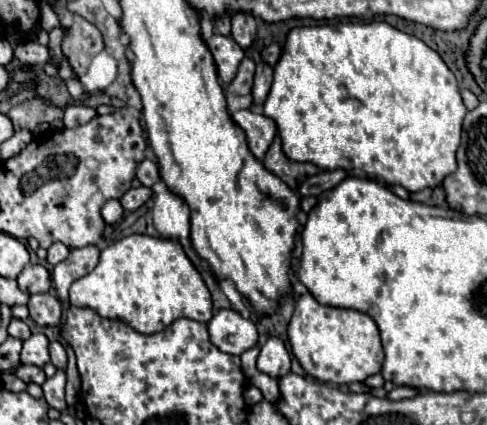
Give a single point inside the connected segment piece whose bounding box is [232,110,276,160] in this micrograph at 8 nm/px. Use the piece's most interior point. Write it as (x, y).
(260, 130)

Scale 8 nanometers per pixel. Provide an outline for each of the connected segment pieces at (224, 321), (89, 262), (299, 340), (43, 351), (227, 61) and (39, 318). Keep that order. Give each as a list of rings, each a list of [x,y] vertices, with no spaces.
[[[218,310],[208,322],[210,342],[226,354],[242,354],[258,342],[252,320],[242,318],[236,310]]]
[[[84,246],[84,248],[72,248],[68,258],[54,266],[52,280],[56,288],[56,296],[60,300],[68,300],[68,288],[74,280],[90,274],[98,264],[100,250],[96,246]]]
[[[306,292],[298,298],[292,322],[288,326],[288,338],[292,354],[298,358],[306,374],[332,384],[362,382],[372,374],[378,374],[384,362],[380,334],[376,322],[358,310],[322,306]]]
[[[38,332],[32,334],[24,346],[22,346],[22,354],[20,354],[20,362],[22,364],[34,364],[34,366],[44,366],[50,362],[50,354],[48,354],[48,338]]]
[[[214,34],[208,42],[208,48],[216,60],[216,68],[218,68],[218,76],[222,78],[224,84],[232,82],[236,68],[240,64],[240,60],[244,58],[244,50],[228,36],[222,34]]]
[[[50,292],[32,294],[28,302],[28,310],[30,310],[30,318],[38,326],[58,326],[62,320],[62,304]]]

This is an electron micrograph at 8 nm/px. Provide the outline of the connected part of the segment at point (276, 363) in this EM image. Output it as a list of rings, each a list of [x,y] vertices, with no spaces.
[[[268,338],[258,356],[258,370],[274,378],[282,378],[290,372],[290,354],[280,338]]]

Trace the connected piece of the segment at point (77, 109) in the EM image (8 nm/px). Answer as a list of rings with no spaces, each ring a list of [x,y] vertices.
[[[68,106],[68,108],[64,110],[62,122],[64,122],[66,128],[76,128],[76,126],[80,126],[80,124],[90,122],[90,120],[96,118],[96,116],[98,116],[96,110],[90,108],[90,106]]]

